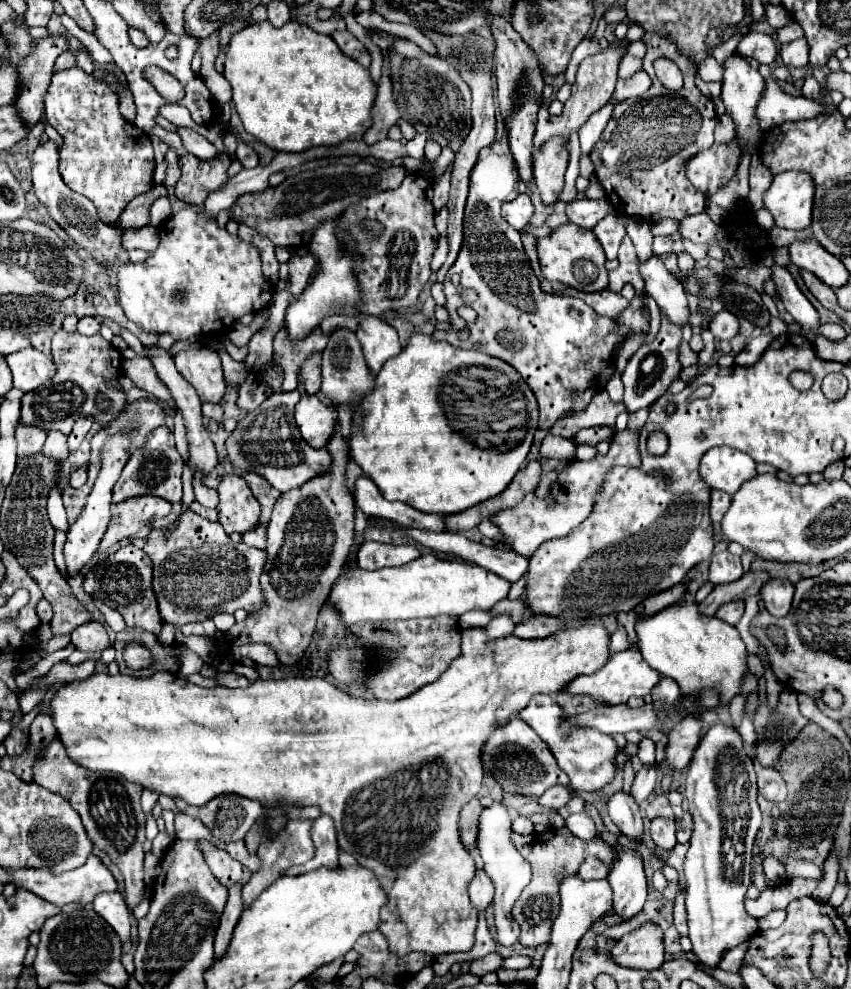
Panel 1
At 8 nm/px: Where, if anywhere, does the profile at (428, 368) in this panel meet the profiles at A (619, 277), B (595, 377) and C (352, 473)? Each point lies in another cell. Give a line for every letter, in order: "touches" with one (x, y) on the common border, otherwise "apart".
A: apart
B: touches (500, 359)
C: touches (356, 463)

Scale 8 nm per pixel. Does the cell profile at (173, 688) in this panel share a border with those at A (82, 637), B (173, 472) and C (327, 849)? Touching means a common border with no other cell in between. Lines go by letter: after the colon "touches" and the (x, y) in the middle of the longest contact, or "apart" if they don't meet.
A: apart
B: apart
C: touches (334, 827)

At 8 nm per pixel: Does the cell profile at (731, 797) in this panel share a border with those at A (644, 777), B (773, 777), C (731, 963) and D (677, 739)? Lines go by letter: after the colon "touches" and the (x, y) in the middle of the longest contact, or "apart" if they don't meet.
A: apart
B: touches (755, 773)
C: touches (731, 949)
D: touches (693, 749)

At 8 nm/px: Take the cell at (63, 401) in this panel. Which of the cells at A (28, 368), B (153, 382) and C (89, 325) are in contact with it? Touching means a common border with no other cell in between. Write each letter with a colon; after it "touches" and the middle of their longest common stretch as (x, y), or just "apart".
A: touches (49, 379)
B: touches (121, 362)
C: touches (87, 334)

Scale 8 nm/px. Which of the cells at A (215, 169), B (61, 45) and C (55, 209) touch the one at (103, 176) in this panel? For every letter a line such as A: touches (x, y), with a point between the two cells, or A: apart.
A: apart
B: touches (45, 93)
C: touches (80, 193)

